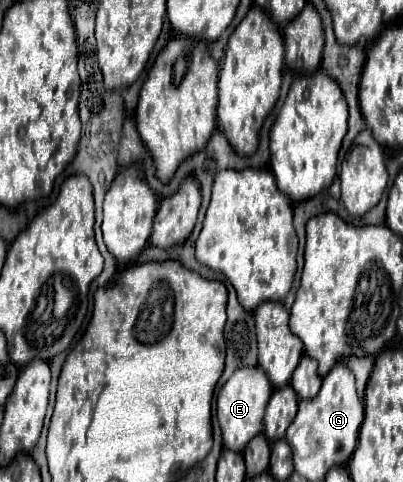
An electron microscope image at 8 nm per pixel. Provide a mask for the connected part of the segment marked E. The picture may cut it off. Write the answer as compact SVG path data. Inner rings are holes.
M238 368L232 374L232 378L222 386L222 390L218 392L216 414L218 414L220 428L222 428L224 446L228 450L242 452L248 446L248 442L262 432L264 410L266 410L272 390L274 388L272 388L270 380L266 378L266 374L262 374L260 368Z

